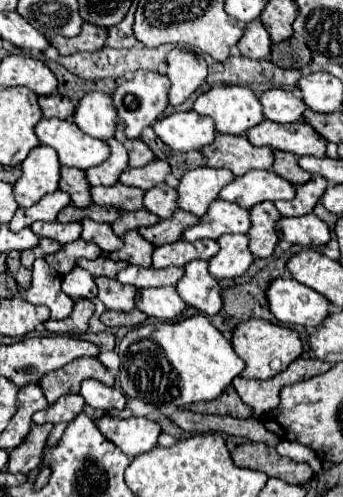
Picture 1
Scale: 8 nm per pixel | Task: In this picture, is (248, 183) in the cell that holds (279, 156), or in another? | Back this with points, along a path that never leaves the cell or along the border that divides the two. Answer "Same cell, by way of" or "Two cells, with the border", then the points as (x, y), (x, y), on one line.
Two cells, with the border (271, 170), (274, 170), (274, 173), (276, 173), (276, 175), (279, 175), (281, 178), (286, 179), (286, 181), (289, 181), (294, 185)

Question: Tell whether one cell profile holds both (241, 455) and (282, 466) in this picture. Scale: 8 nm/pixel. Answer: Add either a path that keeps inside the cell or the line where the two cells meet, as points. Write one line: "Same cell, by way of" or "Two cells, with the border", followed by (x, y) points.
Same cell, by way of (262, 456)

